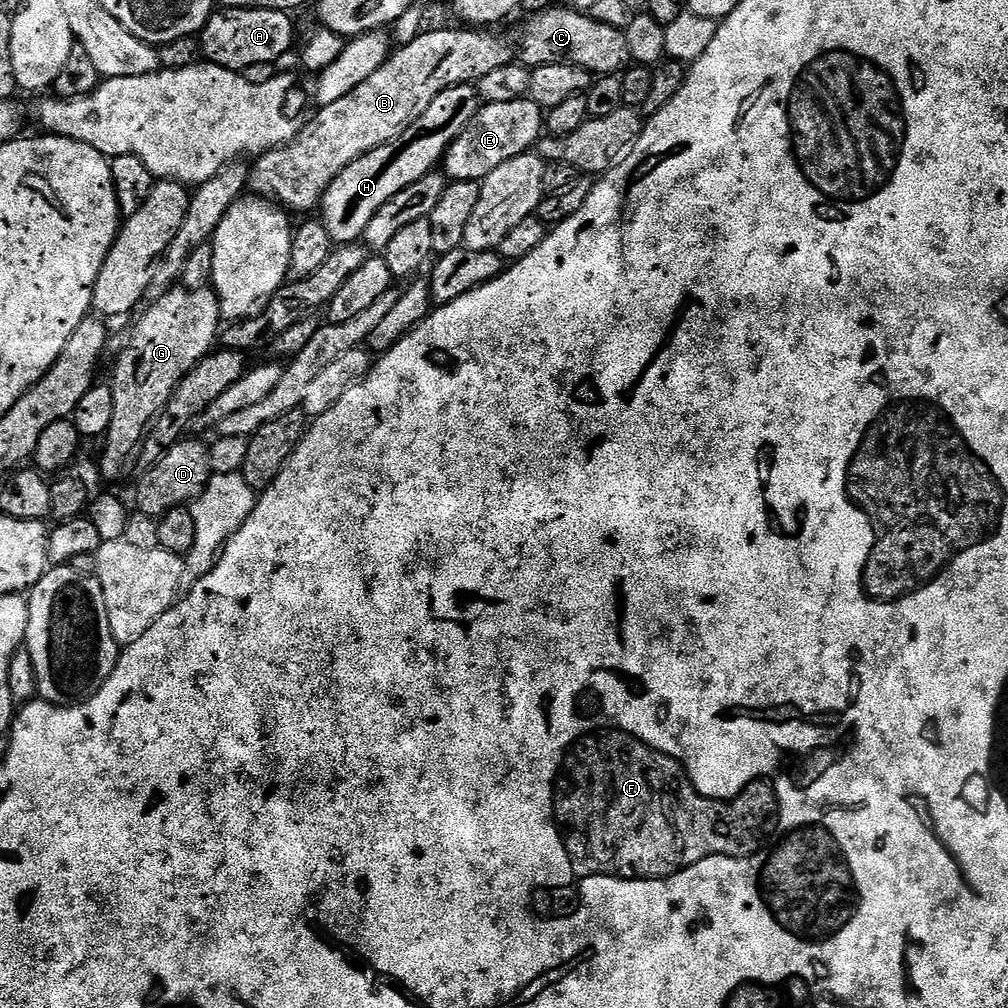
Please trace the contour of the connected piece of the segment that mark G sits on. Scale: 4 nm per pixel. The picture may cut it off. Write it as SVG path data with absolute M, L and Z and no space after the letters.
M177 286L171 288L166 294L162 294L158 299L151 301L143 309L144 317L137 322L132 328L132 337L128 340L128 345L120 352L120 357L116 360L116 369L112 372L112 380L110 379L110 387L114 394L114 418L110 421L110 430L108 431L106 439L103 441L104 453L100 456L100 472L108 480L116 480L124 471L128 468L128 463L133 463L134 457L139 453L143 443L144 437L148 434L148 429L152 427L156 422L157 416L160 415L160 411L166 406L166 402L170 402L170 398L174 394L174 390L182 382L182 378L186 378L186 374L201 358L207 356L209 352L213 351L215 342L217 343L218 337L222 332L222 317L220 314L220 300L216 297L215 291L211 287L207 288L185 288L183 286Z

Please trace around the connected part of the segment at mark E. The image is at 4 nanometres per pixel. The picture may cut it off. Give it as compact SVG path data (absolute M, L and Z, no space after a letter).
M531 98L514 102L484 104L476 112L475 118L466 126L466 130L449 146L442 161L442 171L449 181L484 181L490 170L498 170L502 162L518 158L524 152L533 151L542 139L546 128L546 112Z

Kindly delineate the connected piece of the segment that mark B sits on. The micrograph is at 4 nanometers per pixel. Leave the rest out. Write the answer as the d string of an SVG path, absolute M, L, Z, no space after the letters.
M444 28L441 32L421 31L414 42L399 45L389 55L388 61L362 86L354 86L346 98L338 98L338 102L330 102L319 109L320 113L309 122L308 125L301 127L291 144L281 144L278 148L273 148L270 152L265 152L255 157L248 173L248 188L255 195L273 201L289 213L308 212L319 209L320 199L326 194L330 182L350 166L358 158L370 154L370 150L378 150L378 146L386 146L386 142L394 142L422 114L426 114L426 109L442 90L450 90L459 84L475 85L490 70L498 70L498 66L506 66L513 63L514 48L507 44L500 36L495 36L492 30L460 30L464 32L451 32Z

